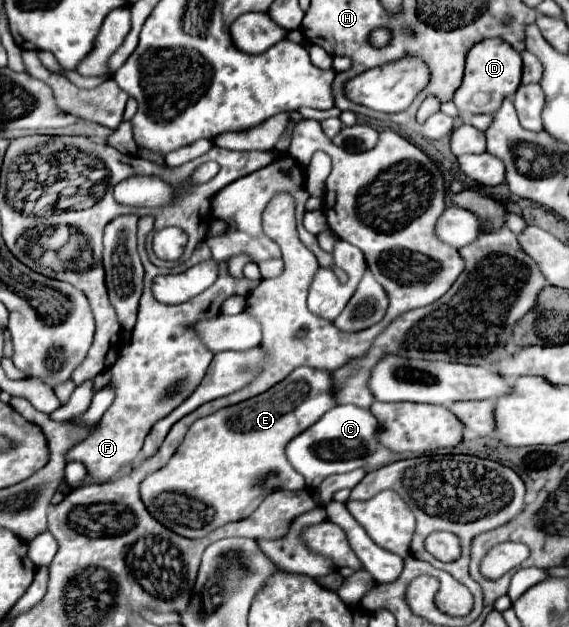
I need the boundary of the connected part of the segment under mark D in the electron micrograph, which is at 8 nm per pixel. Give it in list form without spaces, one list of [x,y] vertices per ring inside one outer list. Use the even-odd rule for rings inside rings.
[[[484,39],[472,47],[472,51],[466,55],[466,71],[464,81],[458,87],[454,95],[454,103],[460,109],[460,113],[496,113],[502,101],[520,85],[522,75],[522,57],[518,51],[514,51],[506,41],[502,39]]]

